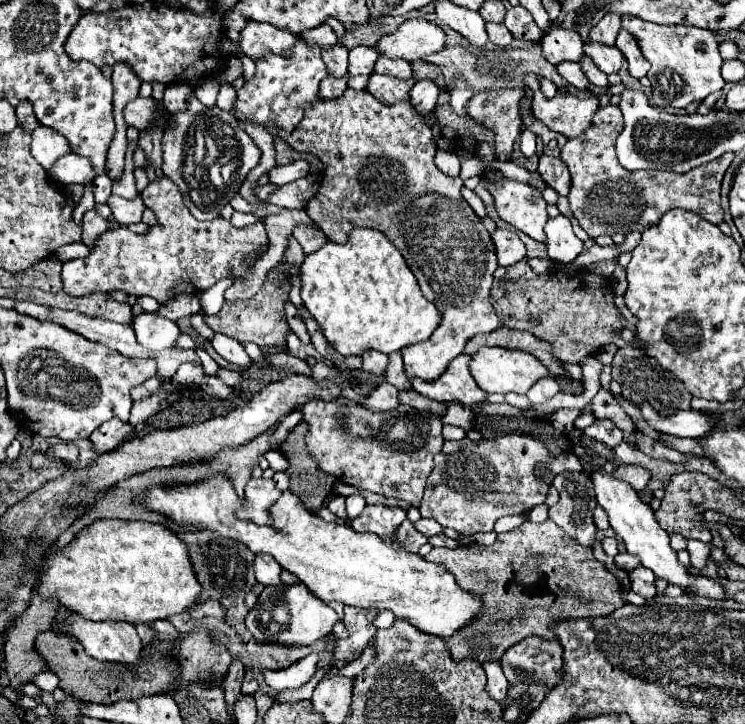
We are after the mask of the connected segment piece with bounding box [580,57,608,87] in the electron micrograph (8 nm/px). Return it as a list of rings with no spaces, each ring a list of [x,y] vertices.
[[[582,57],[582,59],[580,59],[580,65],[582,65],[582,71],[586,73],[586,77],[590,79],[592,85],[602,85],[602,87],[608,85],[608,77],[606,77],[606,73],[602,73],[602,71],[592,63],[592,59]]]

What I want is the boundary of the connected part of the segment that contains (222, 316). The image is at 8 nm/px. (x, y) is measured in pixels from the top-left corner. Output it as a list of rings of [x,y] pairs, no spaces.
[[[266,281],[266,285],[262,287],[262,291],[258,291],[250,303],[224,303],[224,307],[220,309],[218,315],[208,315],[206,323],[214,329],[220,331],[240,343],[256,343],[260,347],[264,345],[282,345],[286,343],[286,331],[288,331],[288,323],[284,319],[284,301],[288,299],[288,291],[290,285],[274,285],[270,281]]]

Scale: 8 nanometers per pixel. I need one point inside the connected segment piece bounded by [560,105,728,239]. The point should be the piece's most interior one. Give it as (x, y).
(606, 198)

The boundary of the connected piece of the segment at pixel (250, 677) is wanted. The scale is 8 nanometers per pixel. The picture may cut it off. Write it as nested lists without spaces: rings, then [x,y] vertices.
[[[248,667],[248,669],[246,669],[246,683],[242,685],[242,693],[252,695],[252,693],[256,693],[256,691],[258,691],[258,681],[256,681],[254,669],[252,669],[252,667]]]

